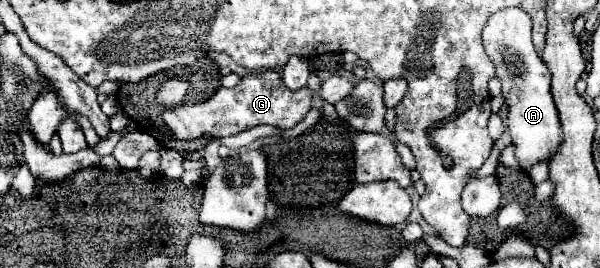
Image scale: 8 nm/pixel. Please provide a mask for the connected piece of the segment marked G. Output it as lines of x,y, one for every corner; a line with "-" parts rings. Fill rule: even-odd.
264,71
264,73
252,73
244,77
232,89
220,87
216,95
204,103
196,103
196,105
182,103
176,107
166,107
162,117
168,129
182,141
190,141
198,137
216,139
216,137
238,135
256,125
274,125
280,129
292,129
308,113
310,99
312,99
310,89
304,87
298,91
290,91
276,71

